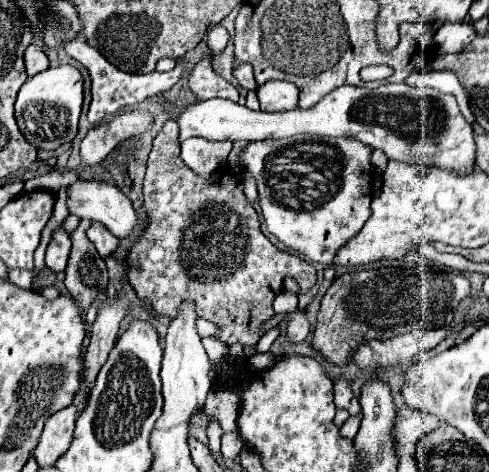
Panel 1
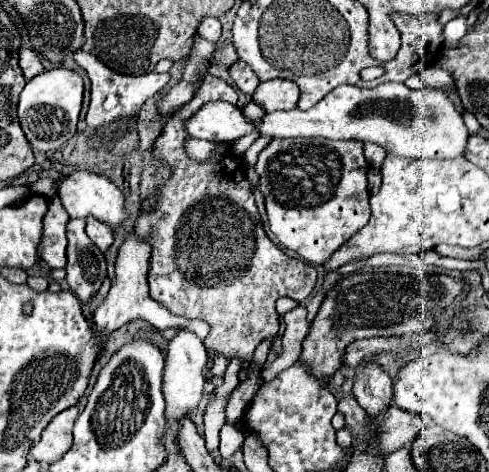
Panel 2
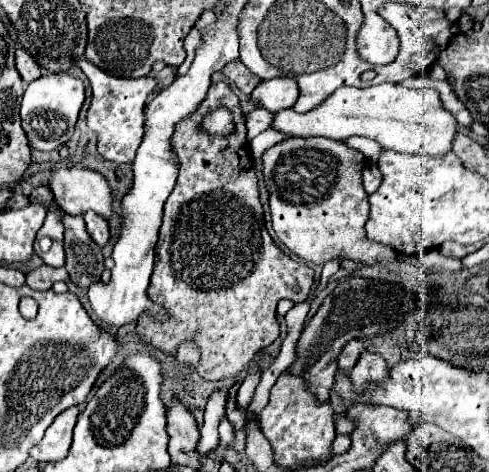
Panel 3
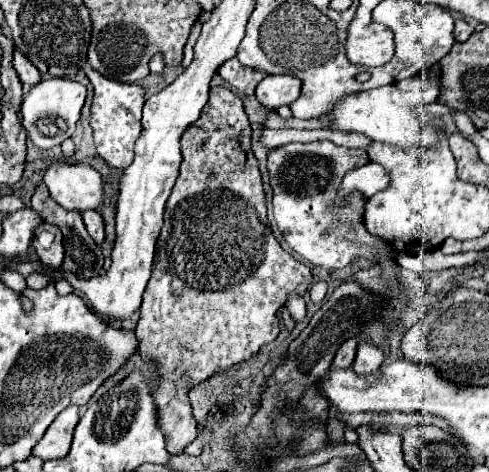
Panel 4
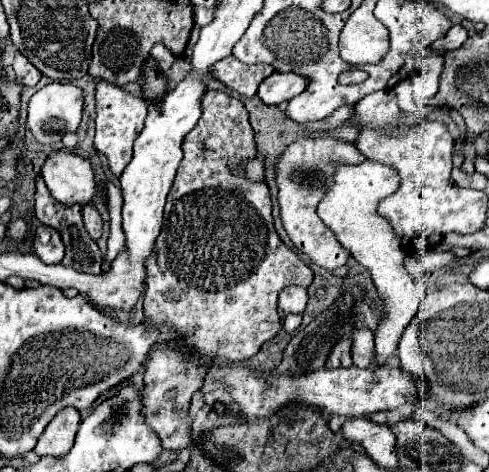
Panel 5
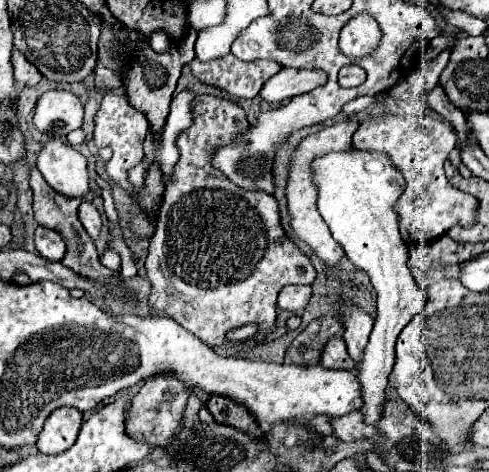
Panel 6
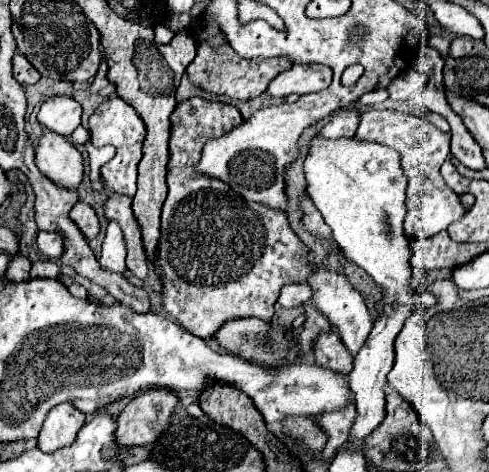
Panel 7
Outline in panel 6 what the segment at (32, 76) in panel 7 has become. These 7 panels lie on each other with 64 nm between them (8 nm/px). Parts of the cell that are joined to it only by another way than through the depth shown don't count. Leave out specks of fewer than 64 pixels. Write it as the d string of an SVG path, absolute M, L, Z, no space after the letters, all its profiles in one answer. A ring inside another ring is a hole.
M18 50L12 54L12 66L14 66L14 78L26 86L36 86L40 82L40 72L36 70L36 66L32 66L24 54L20 54Z

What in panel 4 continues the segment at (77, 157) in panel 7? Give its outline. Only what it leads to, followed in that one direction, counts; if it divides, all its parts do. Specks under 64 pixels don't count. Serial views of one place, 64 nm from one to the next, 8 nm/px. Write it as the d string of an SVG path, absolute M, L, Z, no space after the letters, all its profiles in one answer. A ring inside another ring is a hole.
M52 164L44 182L52 198L66 210L100 210L104 200L102 176L86 164Z

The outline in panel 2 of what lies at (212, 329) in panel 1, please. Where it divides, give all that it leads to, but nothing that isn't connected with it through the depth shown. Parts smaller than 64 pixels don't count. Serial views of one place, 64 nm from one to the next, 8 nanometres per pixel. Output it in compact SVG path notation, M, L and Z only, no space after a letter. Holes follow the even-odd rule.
M130 234L124 240L124 244L120 246L118 258L116 258L116 278L114 278L114 284L112 284L106 300L94 312L94 326L98 328L98 334L100 334L102 342L106 340L106 336L110 336L114 330L118 330L122 324L126 324L126 322L130 322L134 318L148 320L158 330L168 330L168 328L176 327L187 328L192 330L201 340L205 339L210 332L210 326L206 322L198 319L190 320L182 316L172 316L166 308L162 308L158 302L154 302L148 296L148 286L146 286L148 256L150 256L150 246L140 242L134 234Z

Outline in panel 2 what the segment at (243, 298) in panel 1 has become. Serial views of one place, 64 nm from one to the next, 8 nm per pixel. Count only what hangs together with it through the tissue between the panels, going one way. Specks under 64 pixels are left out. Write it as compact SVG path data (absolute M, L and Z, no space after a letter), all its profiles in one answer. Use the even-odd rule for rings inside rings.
M196 36L194 48L190 52L190 62L184 68L184 80L198 86L196 96L164 124L162 134L156 138L154 158L166 162L166 166L170 168L170 178L162 184L158 194L148 198L148 210L138 218L136 234L140 236L140 240L152 246L150 270L148 270L148 288L152 300L168 308L174 315L206 320L212 326L212 330L204 340L204 346L222 352L224 356L228 356L228 360L238 356L242 360L242 366L248 366L256 346L264 338L276 336L278 332L280 316L274 308L274 302L280 296L290 296L302 302L316 286L316 270L314 266L302 260L286 256L280 248L276 248L270 242L270 238L262 230L262 220L258 216L246 174L242 168L238 168L240 164L236 156L232 156L230 144L218 148L218 150L226 150L226 158L218 158L206 164L196 164L184 154L184 140L188 138L184 130L184 120L192 116L196 108L200 108L210 100L238 102L236 90L226 80L212 76L206 66L214 48L216 46L212 42L204 40L202 36Z

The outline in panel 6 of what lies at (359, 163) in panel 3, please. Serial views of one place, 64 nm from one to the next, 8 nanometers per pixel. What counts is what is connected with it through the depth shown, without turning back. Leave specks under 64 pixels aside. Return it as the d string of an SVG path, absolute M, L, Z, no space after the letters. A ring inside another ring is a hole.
M340 120L330 128L324 128L316 134L306 136L296 146L290 158L290 166L288 166L290 174L288 174L288 184L286 184L286 208L290 214L290 228L320 258L324 266L338 266L338 262L344 258L344 250L332 238L332 234L328 232L328 226L324 224L322 216L316 210L316 186L312 184L312 160L326 156L328 152L336 152L336 150L346 152L348 148L352 148L352 134L356 132L356 128L358 128L356 120Z

